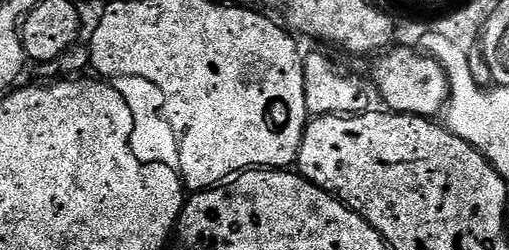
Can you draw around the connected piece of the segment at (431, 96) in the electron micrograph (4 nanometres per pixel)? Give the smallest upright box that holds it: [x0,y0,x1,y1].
[373,46,449,119]

